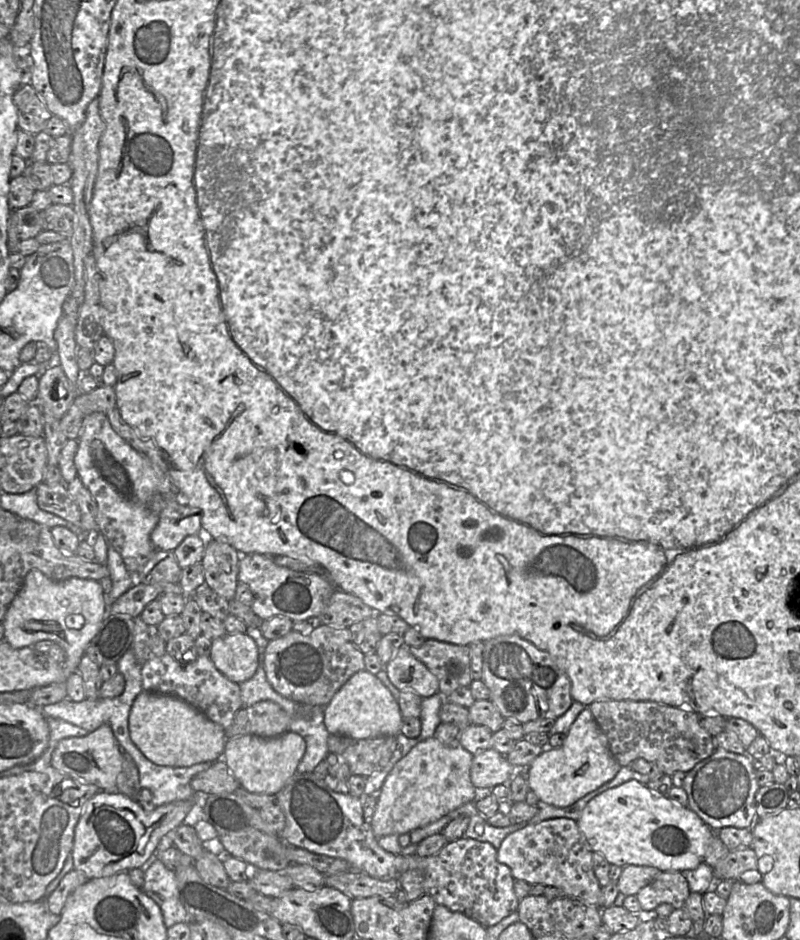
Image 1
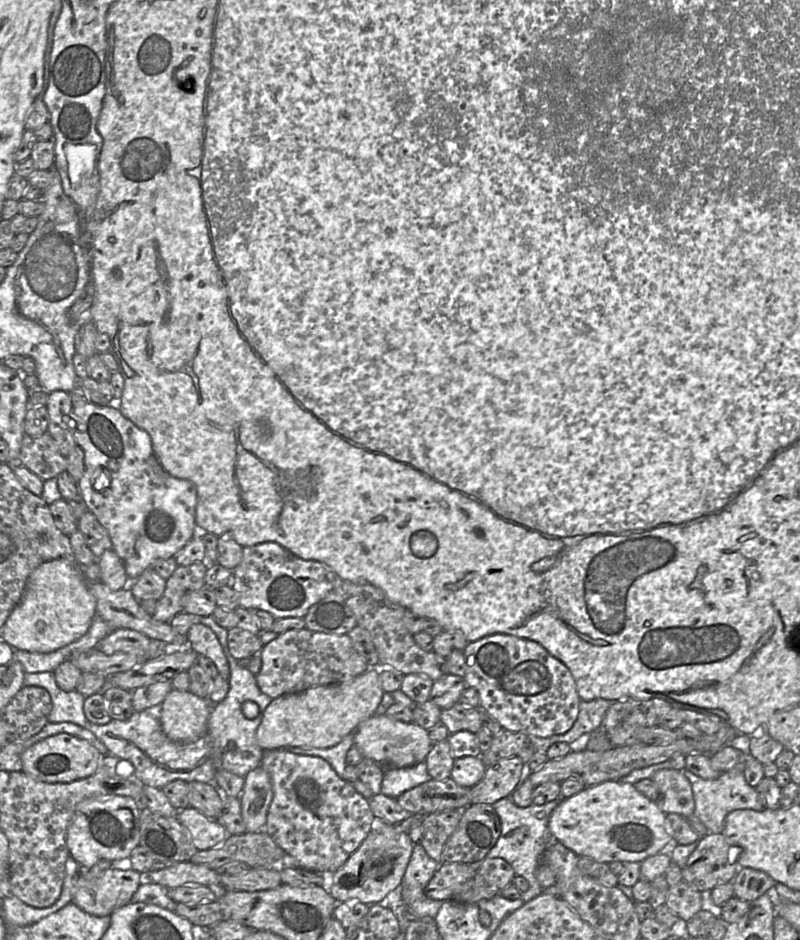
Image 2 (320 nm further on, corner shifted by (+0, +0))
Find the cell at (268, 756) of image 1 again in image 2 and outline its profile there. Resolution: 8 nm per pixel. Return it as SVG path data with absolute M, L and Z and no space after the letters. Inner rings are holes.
M261 766L244 777L239 801L246 832L259 832L264 829L272 797L271 779Z

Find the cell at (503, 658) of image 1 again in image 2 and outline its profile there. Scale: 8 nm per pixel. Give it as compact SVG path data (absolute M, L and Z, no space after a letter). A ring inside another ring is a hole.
M491 634L480 639L468 642L465 649L463 650L466 658L466 671L464 680L466 686L470 686L476 689L479 694L479 708L482 711L488 713L504 730L512 732L523 732L525 734L546 738L553 735L564 734L570 730L575 723L579 713L579 703L581 701L577 689L575 680L570 670L563 664L559 659L551 655L542 645L539 643L520 638L509 634Z

